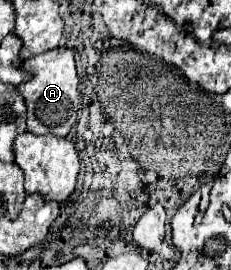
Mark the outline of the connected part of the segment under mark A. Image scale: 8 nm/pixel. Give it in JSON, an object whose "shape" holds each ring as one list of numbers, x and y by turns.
{"shape":[[55,48,45,54,33,56,23,62,23,68,33,74,31,80,17,86,19,94,27,104,27,128,31,134,55,134,67,136,73,126,73,118,67,118,71,110,79,108,79,92,77,92,77,72,75,72,75,58,73,50,69,48]]}

